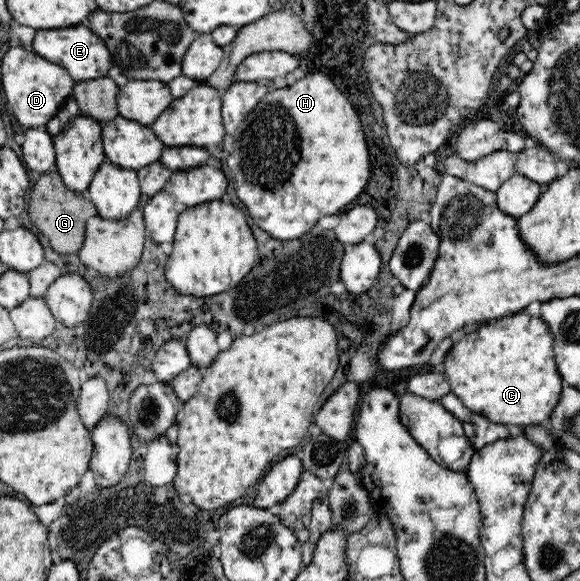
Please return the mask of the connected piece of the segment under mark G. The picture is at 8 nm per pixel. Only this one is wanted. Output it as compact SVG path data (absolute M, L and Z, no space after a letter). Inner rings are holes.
M58 172L40 174L29 192L28 218L49 241L51 248L59 254L75 254L85 240L85 222L97 215L95 205L86 194L73 193L67 189Z

